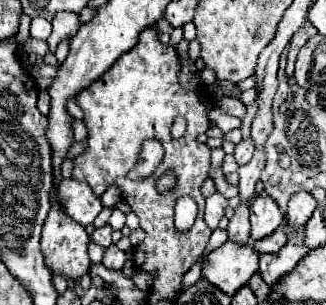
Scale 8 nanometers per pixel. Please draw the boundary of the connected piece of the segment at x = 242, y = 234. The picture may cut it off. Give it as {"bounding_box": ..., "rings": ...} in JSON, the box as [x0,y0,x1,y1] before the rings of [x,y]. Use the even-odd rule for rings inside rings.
{"bounding_box":[227,203,251,245],"rings":[[[241,203],[237,209],[235,209],[235,215],[233,219],[229,221],[229,227],[227,227],[227,233],[229,233],[229,241],[237,243],[237,245],[247,245],[249,239],[251,239],[251,233],[249,233],[249,207],[247,203]]]}

